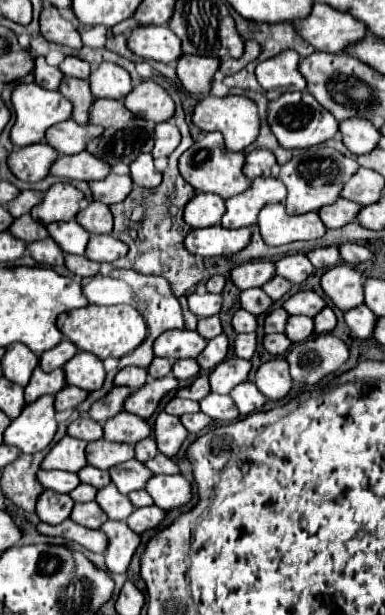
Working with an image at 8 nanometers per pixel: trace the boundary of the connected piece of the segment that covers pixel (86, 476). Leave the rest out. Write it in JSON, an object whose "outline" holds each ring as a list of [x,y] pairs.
{"outline":[[[87,465],[85,469],[81,469],[77,475],[79,475],[79,479],[81,479],[83,483],[89,483],[89,485],[93,485],[93,487],[97,487],[97,489],[107,487],[107,485],[111,483],[109,471],[101,471],[101,469],[91,467],[91,465]]]}

